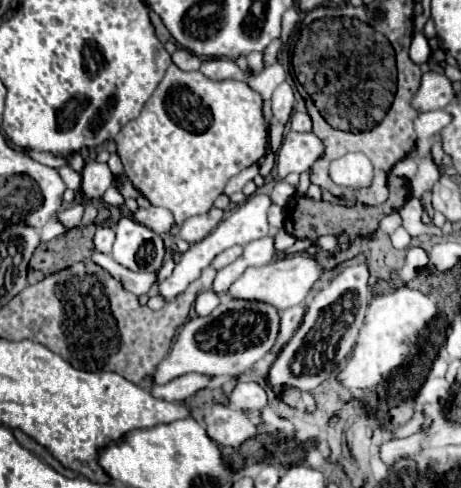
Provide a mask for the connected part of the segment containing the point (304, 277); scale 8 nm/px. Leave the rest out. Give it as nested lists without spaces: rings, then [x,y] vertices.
[[[297,253],[293,257],[277,257],[265,267],[249,267],[231,287],[229,297],[245,299],[245,301],[259,301],[273,305],[277,311],[285,311],[293,305],[301,305],[311,289],[311,285],[323,275],[323,269],[315,263],[313,257],[305,253]]]

